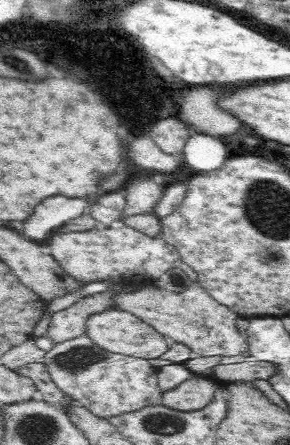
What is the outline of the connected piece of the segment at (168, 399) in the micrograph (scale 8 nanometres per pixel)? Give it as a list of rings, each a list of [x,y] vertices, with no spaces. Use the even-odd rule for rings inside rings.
[[[194,374],[177,388],[162,392],[161,405],[183,412],[205,408],[217,394],[215,385],[216,381],[212,377]]]

